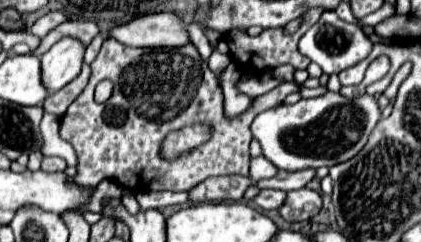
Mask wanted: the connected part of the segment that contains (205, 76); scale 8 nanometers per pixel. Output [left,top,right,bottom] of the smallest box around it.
[59,39,319,193]

